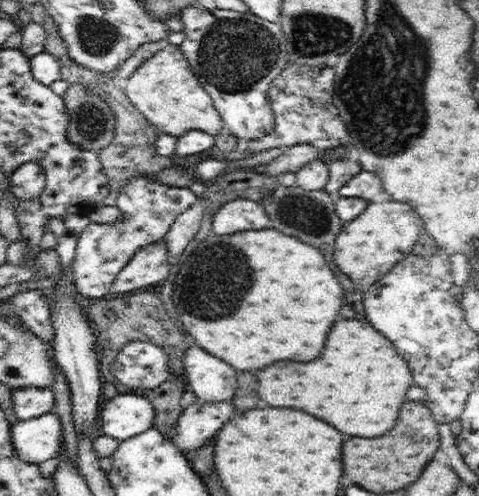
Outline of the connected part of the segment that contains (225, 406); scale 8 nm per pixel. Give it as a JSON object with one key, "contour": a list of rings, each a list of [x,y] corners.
{"contour":[[[232,399],[206,404],[194,400],[194,403],[183,409],[172,441],[182,452],[197,450],[222,429],[222,425],[232,417],[232,411]]]}

